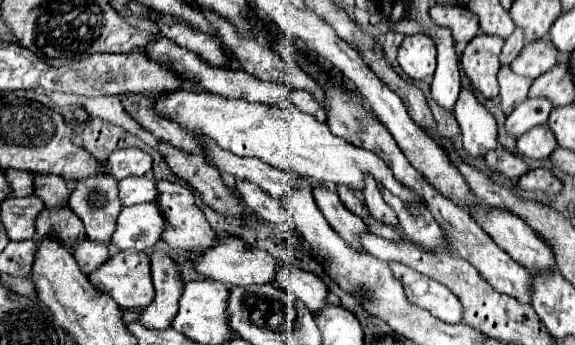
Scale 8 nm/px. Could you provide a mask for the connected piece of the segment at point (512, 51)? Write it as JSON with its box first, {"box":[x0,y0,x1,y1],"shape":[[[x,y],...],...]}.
{"box":[500,27,524,65],"shape":[[[516,27],[514,33],[506,39],[506,43],[504,43],[504,47],[502,47],[502,55],[500,55],[502,65],[512,63],[512,59],[520,53],[522,47],[524,47],[524,33],[522,33],[520,27]]]}

